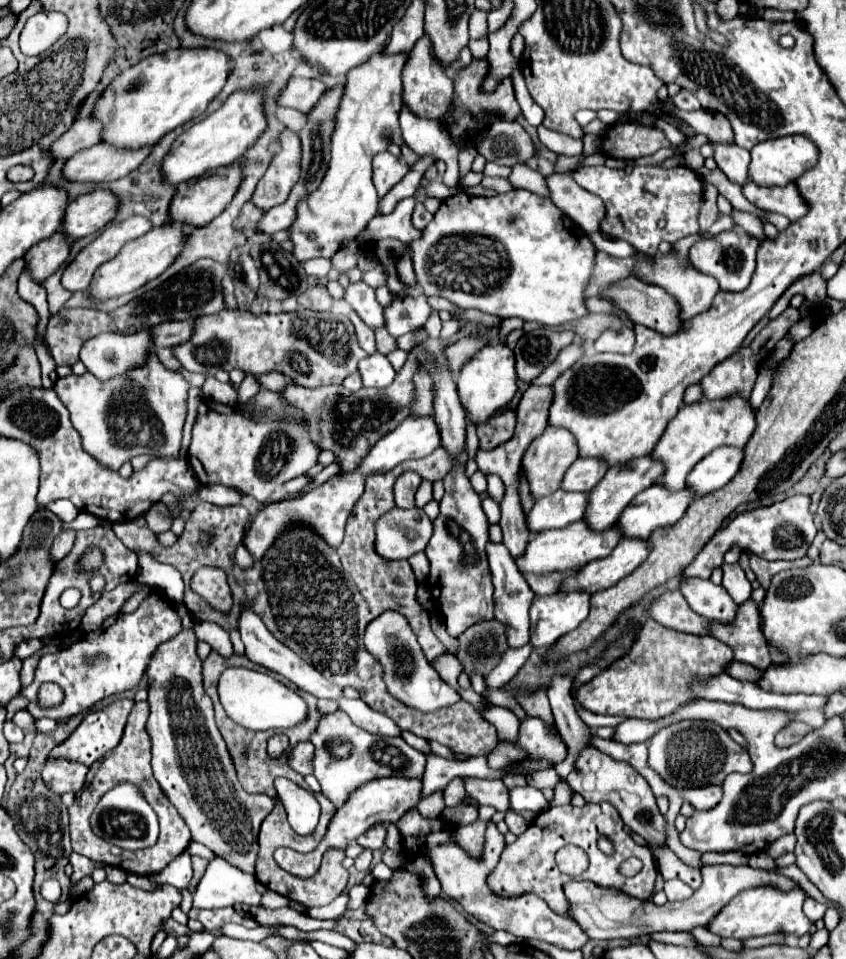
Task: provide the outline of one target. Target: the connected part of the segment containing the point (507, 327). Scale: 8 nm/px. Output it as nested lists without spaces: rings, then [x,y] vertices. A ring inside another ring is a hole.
[[[512,318],[512,320],[504,320],[502,322],[502,328],[500,328],[500,336],[498,336],[498,340],[500,342],[504,342],[506,344],[506,336],[512,332],[512,330],[516,330],[520,324],[524,324],[520,318]]]

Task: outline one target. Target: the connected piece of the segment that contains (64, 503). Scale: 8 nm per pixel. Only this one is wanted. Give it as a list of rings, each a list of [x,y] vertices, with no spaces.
[[[66,499],[56,500],[56,502],[48,504],[46,508],[50,508],[62,522],[72,522],[78,516],[78,512],[80,512],[72,502],[68,502]]]

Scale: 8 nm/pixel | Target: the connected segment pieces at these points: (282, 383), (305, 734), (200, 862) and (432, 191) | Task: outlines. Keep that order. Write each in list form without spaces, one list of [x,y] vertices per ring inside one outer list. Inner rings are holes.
[[[272,372],[272,374],[266,374],[266,376],[260,376],[258,378],[260,380],[260,384],[264,386],[264,388],[268,388],[268,390],[286,390],[290,384],[296,384],[294,380],[290,380],[290,378],[286,378],[284,374],[276,374],[276,372]]]
[[[300,692],[304,698],[314,698],[314,702],[310,704],[310,718],[308,718],[308,722],[304,722],[304,724],[300,724],[300,726],[296,726],[294,730],[288,730],[288,734],[290,734],[290,744],[298,744],[298,742],[308,742],[310,740],[310,736],[316,732],[316,728],[318,728],[318,724],[320,724],[320,720],[322,720],[322,712],[318,710],[318,700],[316,700],[316,696],[310,696],[308,692]]]
[[[192,856],[192,866],[194,866],[194,878],[192,878],[192,884],[196,884],[196,882],[204,876],[204,870],[206,870],[208,864],[210,864],[210,860],[200,858],[200,856]]]
[[[422,180],[422,186],[426,188],[426,194],[428,196],[434,196],[434,198],[448,198],[448,188],[442,184],[442,180],[434,180],[434,182],[424,182]]]

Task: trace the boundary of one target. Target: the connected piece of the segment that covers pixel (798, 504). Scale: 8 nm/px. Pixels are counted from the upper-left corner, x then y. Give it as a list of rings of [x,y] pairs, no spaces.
[[[792,496],[792,498],[786,498],[784,502],[776,502],[772,506],[766,506],[766,508],[754,508],[754,510],[748,510],[748,512],[742,512],[738,514],[726,528],[720,528],[708,542],[706,546],[700,550],[700,554],[696,556],[696,560],[684,570],[686,576],[698,576],[698,578],[710,578],[712,570],[722,566],[724,562],[724,554],[732,548],[732,546],[738,546],[740,550],[752,550],[756,556],[764,558],[764,560],[800,560],[806,556],[808,552],[808,546],[812,544],[814,536],[816,536],[816,526],[814,526],[814,520],[812,520],[812,514],[810,514],[810,498],[808,496]]]

